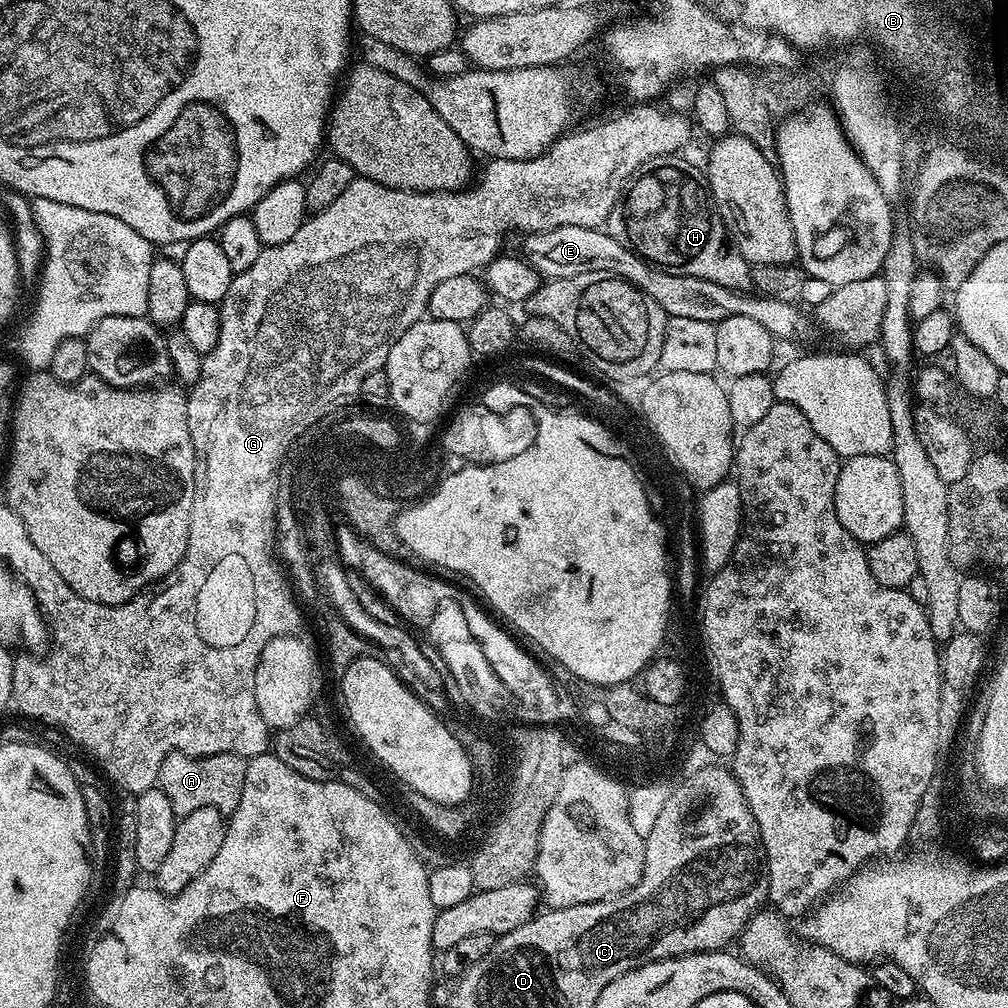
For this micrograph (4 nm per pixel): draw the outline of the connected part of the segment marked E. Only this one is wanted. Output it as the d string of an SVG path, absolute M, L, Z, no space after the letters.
M558 226L554 230L525 235L523 240L523 259L527 260L530 266L534 266L534 270L538 270L541 277L549 280L570 278L574 274L586 274L587 272L605 272L606 274L621 276L623 280L631 282L635 288L641 288L647 296L654 298L654 302L658 302L658 306L662 306L662 310L667 316L673 316L674 318L694 318L698 322L710 322L714 325L720 324L726 318L734 318L735 316L751 318L753 322L758 322L762 326L766 326L766 330L770 335L780 342L783 342L783 340L808 340L812 336L812 328L814 329L813 317L809 313L807 316L803 312L805 309L800 304L778 302L774 298L766 298L759 294L749 294L744 290L718 286L718 282L706 282L706 278L690 278L682 274L670 274L666 270L647 264L645 260L638 258L638 254L626 250L626 246L622 246L622 242L615 240L603 227Z

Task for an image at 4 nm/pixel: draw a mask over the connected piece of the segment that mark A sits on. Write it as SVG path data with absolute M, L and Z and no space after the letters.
M171 752L158 770L158 787L166 798L170 798L170 806L176 811L177 817L190 814L190 810L202 810L202 806L231 814L242 798L247 765L248 760L238 754L187 756L181 752Z

